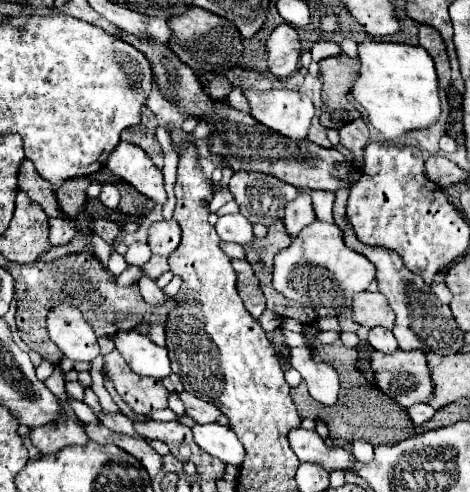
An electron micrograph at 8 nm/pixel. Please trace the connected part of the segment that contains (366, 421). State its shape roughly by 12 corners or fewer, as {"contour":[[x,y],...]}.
{"contour":[[340,340],[312,352],[340,376],[333,406],[292,388],[302,418],[322,420],[332,438],[396,444],[414,434],[400,404],[358,370]]}

